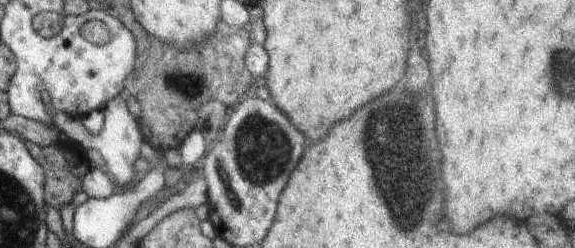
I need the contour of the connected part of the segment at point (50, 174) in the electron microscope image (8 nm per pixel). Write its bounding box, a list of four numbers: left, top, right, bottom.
[25,140,91,211]

